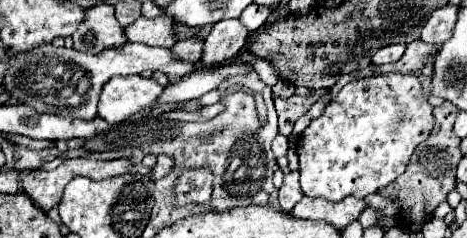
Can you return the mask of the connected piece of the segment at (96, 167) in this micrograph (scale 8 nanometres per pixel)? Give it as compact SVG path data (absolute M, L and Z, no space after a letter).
M75 157L75 159L67 159L63 165L59 165L57 169L53 171L43 171L43 169L31 169L31 171L25 171L23 173L23 191L31 197L31 201L41 207L43 211L49 211L51 207L55 207L59 201L61 201L61 195L63 195L63 189L65 185L77 177L77 175L83 175L83 177L89 177L89 179L107 179L109 175L123 175L123 173L135 173L133 171L133 163L129 159L113 159L113 161L95 161L95 159L87 159L87 157Z

